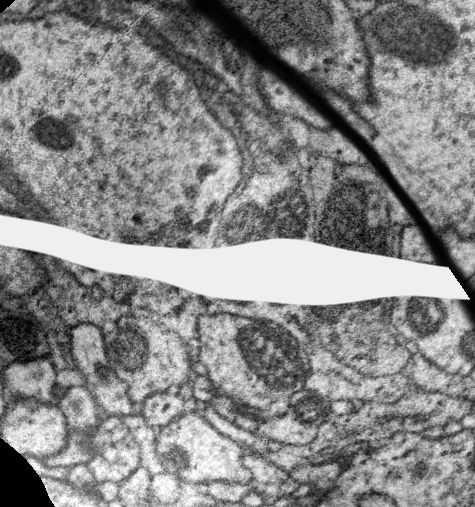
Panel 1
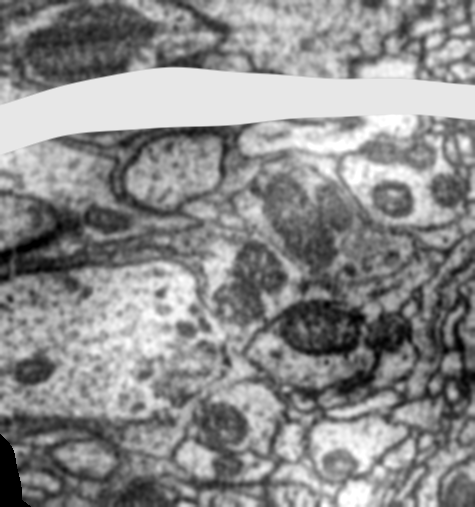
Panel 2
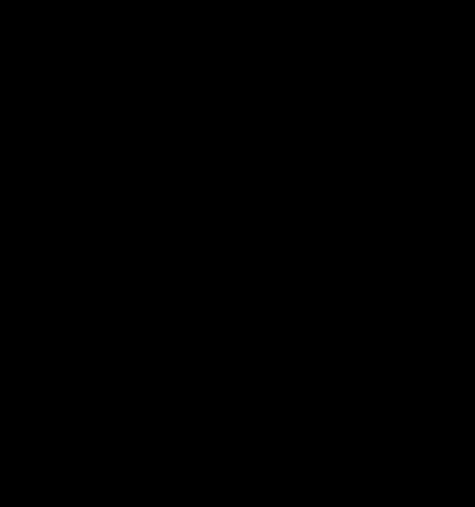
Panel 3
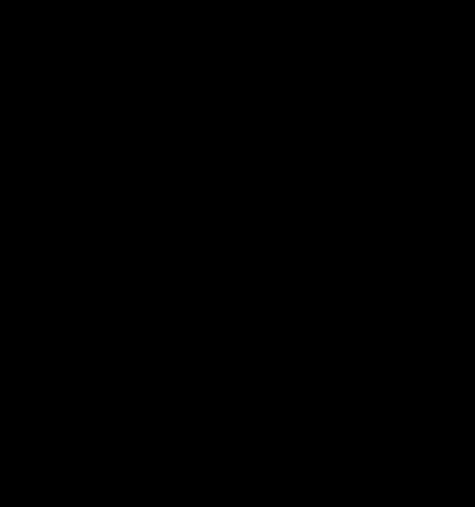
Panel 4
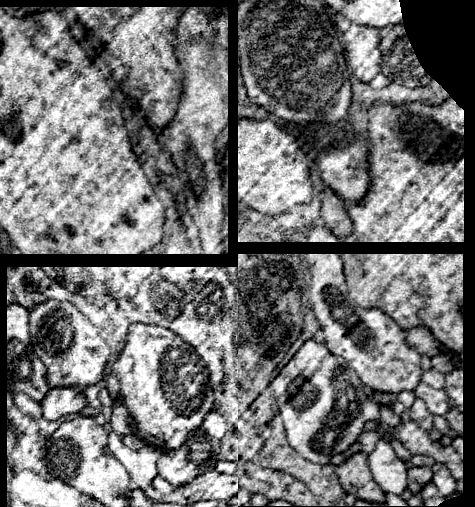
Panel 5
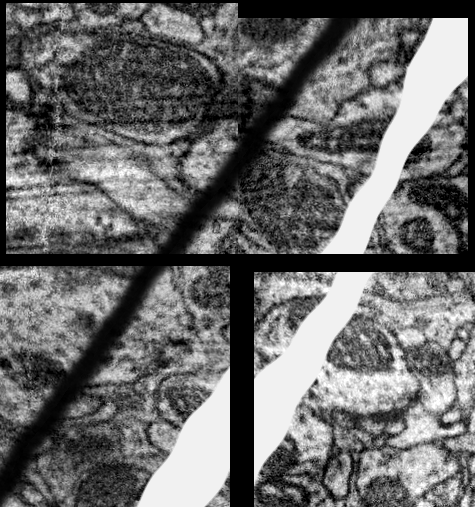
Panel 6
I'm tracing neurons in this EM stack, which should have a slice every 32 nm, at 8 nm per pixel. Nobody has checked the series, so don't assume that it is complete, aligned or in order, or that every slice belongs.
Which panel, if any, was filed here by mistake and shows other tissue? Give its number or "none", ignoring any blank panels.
none

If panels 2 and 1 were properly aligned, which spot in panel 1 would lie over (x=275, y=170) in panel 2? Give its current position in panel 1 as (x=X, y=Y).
(x=364, y=176)

